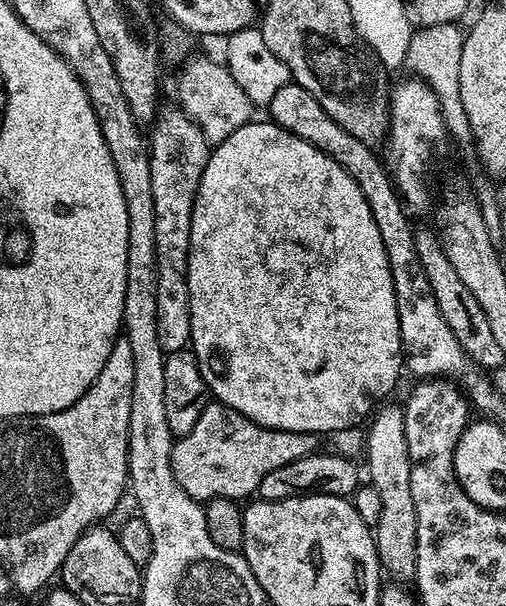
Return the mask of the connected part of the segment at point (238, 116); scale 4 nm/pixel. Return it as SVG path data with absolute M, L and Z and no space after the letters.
M196 56L181 66L176 76L175 103L200 127L212 146L221 144L234 130L251 124L254 119L254 105L246 98L246 90L234 82L223 63L215 64L208 56Z

